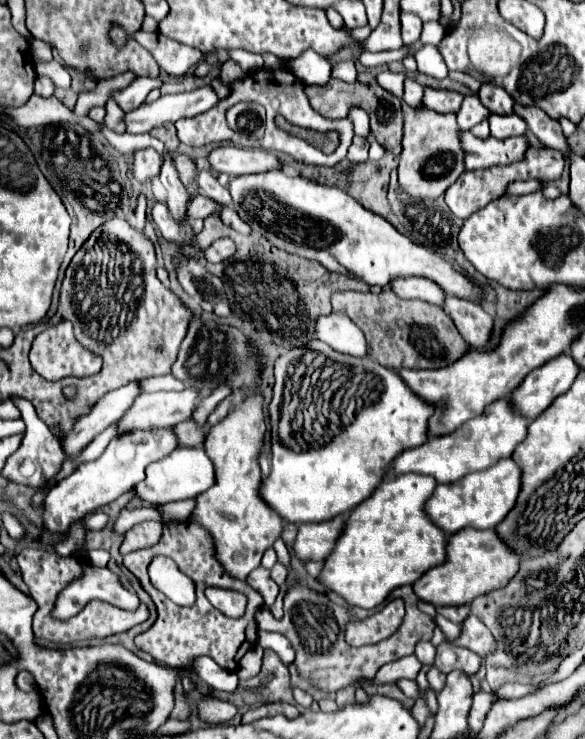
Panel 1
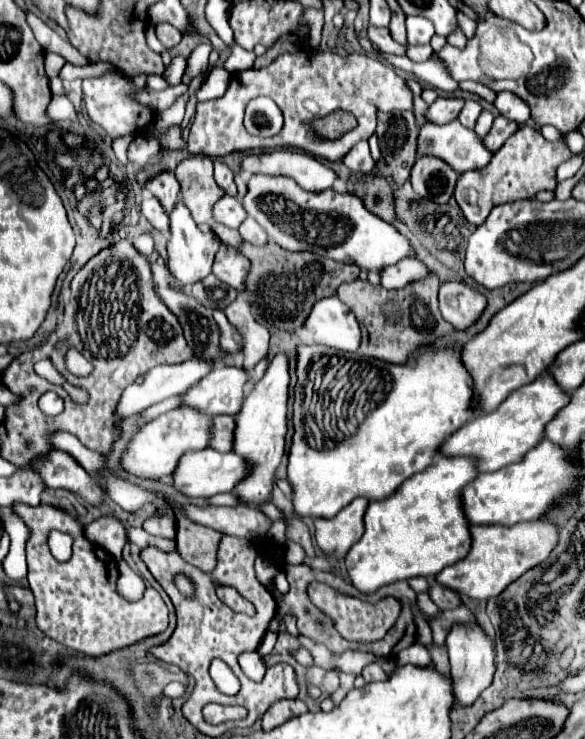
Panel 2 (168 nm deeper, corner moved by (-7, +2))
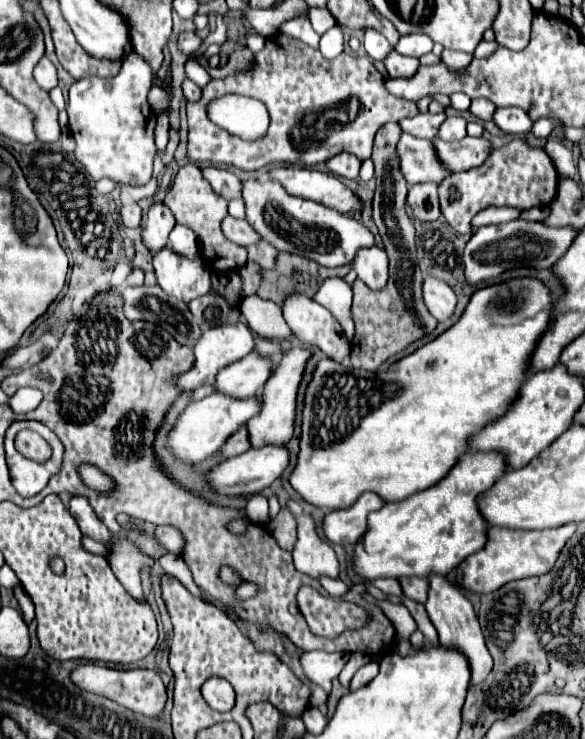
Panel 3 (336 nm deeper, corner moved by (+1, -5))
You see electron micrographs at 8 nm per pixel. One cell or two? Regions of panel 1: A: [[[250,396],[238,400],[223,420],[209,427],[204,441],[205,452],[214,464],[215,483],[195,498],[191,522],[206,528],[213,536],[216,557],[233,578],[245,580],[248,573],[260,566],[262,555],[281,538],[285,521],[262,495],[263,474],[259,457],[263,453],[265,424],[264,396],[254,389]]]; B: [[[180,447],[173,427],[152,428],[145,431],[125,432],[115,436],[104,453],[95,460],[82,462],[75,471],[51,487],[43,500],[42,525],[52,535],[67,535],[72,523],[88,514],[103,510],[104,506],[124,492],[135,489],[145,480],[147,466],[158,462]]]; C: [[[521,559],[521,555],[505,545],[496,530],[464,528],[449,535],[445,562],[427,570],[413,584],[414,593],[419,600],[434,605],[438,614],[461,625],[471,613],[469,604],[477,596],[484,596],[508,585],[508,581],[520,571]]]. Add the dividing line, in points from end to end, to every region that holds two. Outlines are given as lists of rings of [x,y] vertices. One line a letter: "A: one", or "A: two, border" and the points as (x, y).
A: one
B: one
C: two, border (468, 605), (463, 603), (461, 605), (438, 605), (436, 607)

